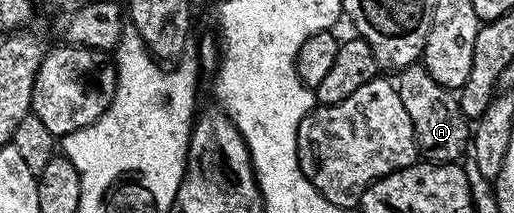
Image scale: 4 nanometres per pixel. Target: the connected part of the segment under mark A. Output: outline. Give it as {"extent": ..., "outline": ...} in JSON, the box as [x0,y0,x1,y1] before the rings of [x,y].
{"extent":[395,64,471,162],"outline":[[[414,64],[400,71],[395,85],[399,100],[403,100],[403,108],[407,108],[407,116],[411,116],[420,157],[430,162],[457,162],[460,154],[470,149],[471,122],[463,116],[456,93],[443,88],[423,64]]]}

